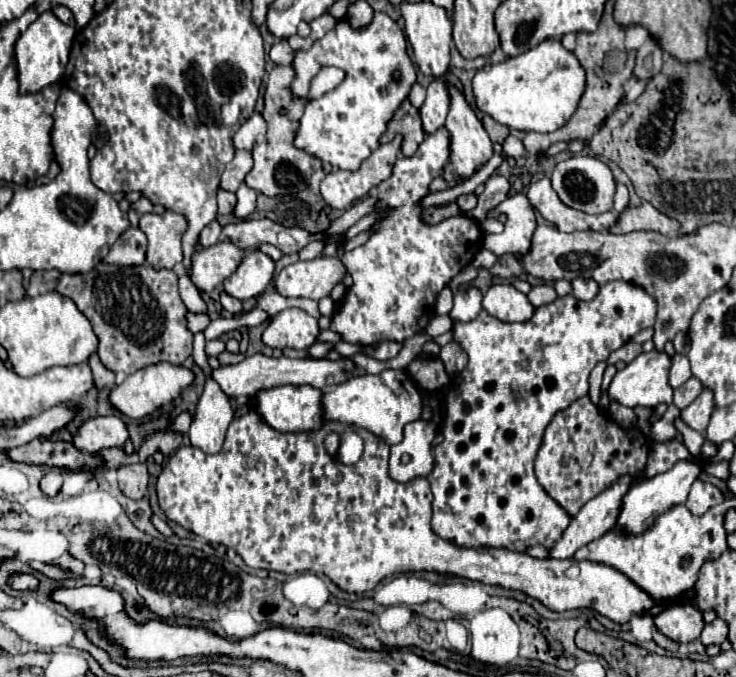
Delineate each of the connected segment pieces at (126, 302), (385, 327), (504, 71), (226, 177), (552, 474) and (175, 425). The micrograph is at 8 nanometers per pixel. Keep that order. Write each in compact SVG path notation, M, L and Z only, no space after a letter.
M106 261L98 263L90 273L70 275L60 271L34 271L28 295L36 297L58 291L70 297L88 317L96 337L100 339L98 355L110 371L136 373L160 361L180 365L192 355L194 335L186 327L186 305L178 295L178 275L170 269L116 267Z
M442 127L438 129L438 133L428 133L412 157L396 159L392 175L378 185L376 211L388 211L388 213L370 227L372 233L364 245L340 257L340 261L346 265L346 271L354 279L348 293L342 297L338 305L334 304L331 312L330 331L338 333L342 341L360 343L364 347L384 343L384 341L402 343L412 335L416 335L418 331L426 329L430 319L436 315L434 305L442 289L449 287L456 293L461 286L471 283L476 278L477 269L470 261L482 249L484 233L480 229L480 223L468 215L454 215L440 221L438 225L428 225L420 221L420 213L422 213L420 201L430 193L432 179L442 175L446 161L450 161L450 133L446 133L446 127Z
M546 39L518 57L510 57L504 63L492 65L490 71L478 71L472 81L472 87L474 87L478 109L492 115L498 123L510 129L518 129L518 131L552 133L560 129L562 125L566 125L570 117L574 115L574 109L578 107L578 101L586 89L586 73L580 61L576 59L576 55L562 47L560 39Z
M246 149L236 151L234 159L226 165L226 169L222 173L220 187L226 191L236 191L250 169L252 169L252 153Z
M586 395L574 401L568 409L556 413L550 421L536 457L536 477L544 491L574 517L586 501L602 493L618 477L636 477L646 465L648 451L650 439L640 429L632 427L628 437L626 431L612 419L604 417L598 405Z
M180 413L174 421L172 421L172 425L168 427L168 429L172 429L172 431L176 431L176 433L186 433L188 429L190 429L190 425L192 425L192 415L190 413Z

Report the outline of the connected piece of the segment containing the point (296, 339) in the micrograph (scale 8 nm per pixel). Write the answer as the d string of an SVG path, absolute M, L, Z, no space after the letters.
M284 309L268 321L262 333L262 341L272 349L308 349L312 343L316 343L318 333L320 329L314 317L302 309Z

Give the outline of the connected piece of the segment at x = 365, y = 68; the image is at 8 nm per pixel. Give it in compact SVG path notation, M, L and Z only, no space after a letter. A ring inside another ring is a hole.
M376 13L366 29L352 29L350 23L342 19L334 31L314 41L310 51L298 51L292 65L296 69L296 79L292 83L294 97L308 95L314 75L324 65L334 65L346 71L346 79L334 91L306 103L294 141L298 149L316 155L334 169L356 171L360 163L378 149L378 139L386 131L388 121L416 83L416 71L408 57L406 37L398 23L386 13ZM394 71L402 73L400 81L392 79Z

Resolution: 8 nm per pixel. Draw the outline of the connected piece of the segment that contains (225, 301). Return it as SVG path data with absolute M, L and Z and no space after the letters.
M220 291L220 303L222 303L222 307L224 307L226 311L230 311L232 315L242 309L242 303L240 303L236 297L230 297L226 291Z

